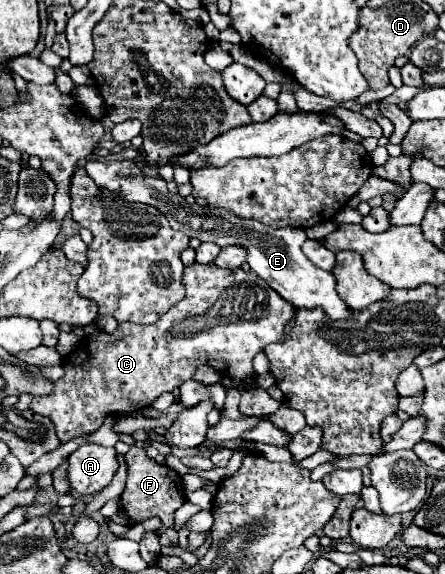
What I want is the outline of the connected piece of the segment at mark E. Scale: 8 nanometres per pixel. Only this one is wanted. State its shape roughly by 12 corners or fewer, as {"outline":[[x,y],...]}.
{"outline":[[195,208],[189,236],[247,250],[247,264],[295,308],[351,318],[335,276],[303,256],[301,228]]}

